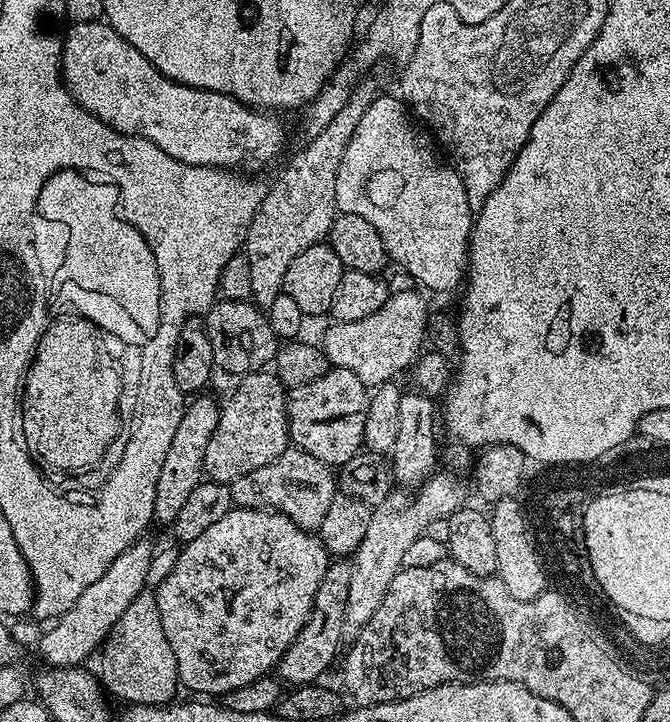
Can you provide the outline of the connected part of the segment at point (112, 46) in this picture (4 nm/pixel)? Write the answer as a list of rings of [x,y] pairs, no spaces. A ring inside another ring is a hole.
[[[107,22],[72,24],[69,29],[64,36],[64,53],[60,56],[64,86],[87,112],[97,116],[102,123],[128,136],[146,138],[154,142],[154,146],[166,150],[170,158],[178,158],[178,162],[194,166],[236,170],[241,164],[244,168],[256,168],[279,154],[280,147],[284,144],[284,128],[272,117],[275,115],[249,108],[233,96],[191,88],[163,76]]]

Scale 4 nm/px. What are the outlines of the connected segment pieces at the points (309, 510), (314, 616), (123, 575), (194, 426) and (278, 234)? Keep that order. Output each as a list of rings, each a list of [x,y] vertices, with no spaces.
[[[289,446],[274,462],[266,462],[259,470],[250,470],[250,474],[242,474],[231,484],[233,505],[241,508],[259,508],[280,512],[290,522],[294,522],[304,531],[315,533],[314,526],[314,468],[318,468],[318,458],[314,454],[306,454],[306,450]]]
[[[336,558],[331,561],[326,570],[326,574],[322,578],[322,586],[318,586],[318,594],[314,594],[315,606],[312,608],[308,620],[302,626],[302,630],[294,638],[294,642],[286,650],[286,654],[278,665],[278,676],[285,685],[299,686],[301,684],[314,684],[321,679],[320,675],[331,666],[337,663],[338,657],[341,655],[340,639],[346,633],[346,625],[344,622],[344,603],[346,602],[346,594],[350,594],[350,574],[352,573],[352,565],[347,559]]]
[[[148,538],[135,540],[129,548],[122,550],[114,562],[98,578],[98,582],[90,582],[86,590],[82,590],[78,602],[74,602],[71,612],[64,613],[55,621],[52,629],[41,635],[38,645],[38,653],[45,661],[45,665],[53,668],[74,668],[85,663],[84,659],[95,653],[103,645],[104,640],[110,634],[110,630],[122,618],[126,606],[138,598],[140,592],[146,588],[146,573],[150,571],[150,558],[154,551],[154,544]]]
[[[196,394],[184,405],[182,422],[178,422],[178,430],[170,441],[170,450],[162,461],[162,470],[158,473],[158,486],[154,490],[153,521],[158,525],[170,526],[174,518],[178,518],[178,510],[188,501],[188,495],[194,491],[200,481],[205,479],[204,463],[206,462],[206,446],[210,446],[210,438],[214,438],[214,426],[218,426],[220,417],[219,399],[209,394]]]
[[[362,78],[356,83],[350,98],[346,98],[346,106],[330,118],[330,126],[311,137],[301,152],[293,154],[292,161],[281,170],[280,177],[272,185],[267,185],[242,245],[242,254],[250,262],[250,300],[261,310],[268,309],[270,302],[282,295],[290,262],[294,262],[302,250],[310,250],[310,246],[321,243],[336,221],[338,166],[362,114],[370,110],[378,95],[375,82],[368,79]]]

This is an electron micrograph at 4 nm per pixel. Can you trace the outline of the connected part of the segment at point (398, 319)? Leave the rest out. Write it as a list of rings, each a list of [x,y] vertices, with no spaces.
[[[393,291],[382,306],[382,310],[374,310],[374,314],[370,314],[366,318],[358,318],[358,322],[329,323],[329,328],[324,332],[324,342],[322,341],[322,349],[329,365],[350,370],[350,374],[358,374],[360,381],[369,386],[395,381],[396,375],[403,368],[411,369],[425,347],[430,317],[427,302],[419,296],[419,294],[421,295],[419,291],[416,292]]]

